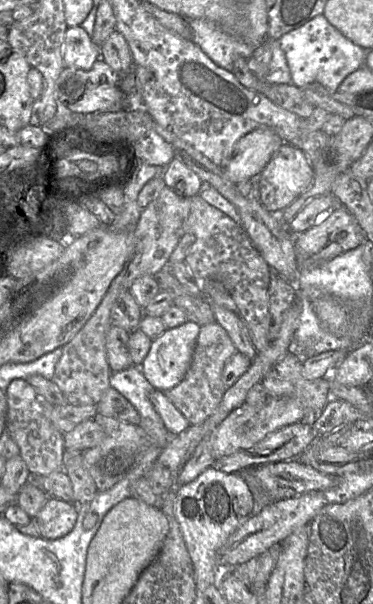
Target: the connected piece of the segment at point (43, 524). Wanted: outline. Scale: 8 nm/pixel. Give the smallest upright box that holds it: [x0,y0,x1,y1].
[34,497,77,539]

